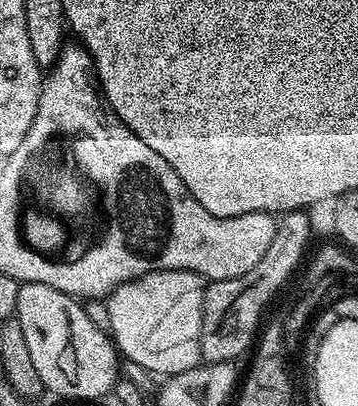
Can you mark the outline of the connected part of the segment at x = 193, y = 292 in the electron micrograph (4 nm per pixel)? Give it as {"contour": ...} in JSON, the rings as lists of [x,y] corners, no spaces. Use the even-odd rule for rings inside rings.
{"contour":[[[186,269],[155,271],[134,281],[124,281],[107,298],[109,306],[109,328],[113,344],[126,362],[138,365],[142,371],[172,375],[194,369],[202,360],[201,355],[201,312],[205,298],[205,278]]]}

